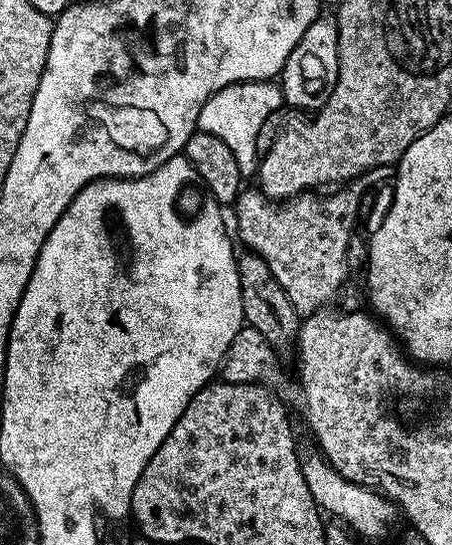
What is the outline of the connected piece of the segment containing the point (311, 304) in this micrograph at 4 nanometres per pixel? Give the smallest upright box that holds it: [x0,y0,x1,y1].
[232,173,375,316]

